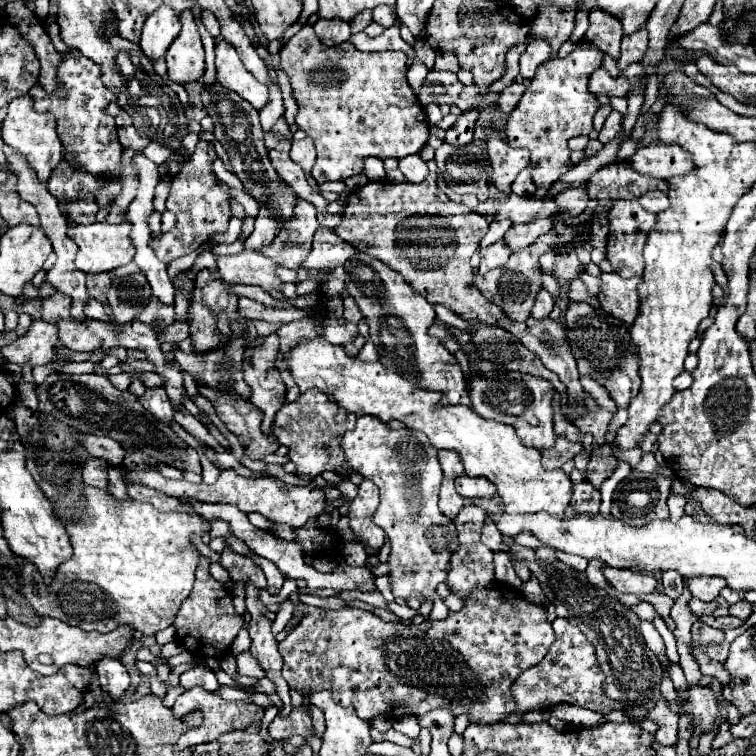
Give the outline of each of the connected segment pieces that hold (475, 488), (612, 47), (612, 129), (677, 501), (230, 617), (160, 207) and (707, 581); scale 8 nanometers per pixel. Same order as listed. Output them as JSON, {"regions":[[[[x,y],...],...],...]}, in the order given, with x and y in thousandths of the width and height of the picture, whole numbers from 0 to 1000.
{"regions":[[[[608,628],[603,631],[603,649],[611,657],[630,657],[630,655],[656,655],[656,642],[651,642],[646,634],[640,631],[619,631],[619,628]]],[[[783,12],[780,15],[780,36],[772,52],[788,60],[796,70],[817,78],[820,75],[820,54],[823,54],[823,33],[815,22],[802,15]]],[[[810,147],[810,149],[804,152],[804,157],[802,157],[802,163],[799,163],[791,184],[794,184],[796,189],[804,189],[804,187],[810,187],[810,184],[820,176],[820,171],[823,171],[823,152],[820,152],[817,147]]],[[[894,652],[886,655],[886,660],[884,660],[884,673],[886,673],[886,689],[889,689],[889,692],[899,689],[899,684],[905,681],[905,668],[907,668],[905,655],[894,655]]],[[[265,737],[262,753],[259,753],[257,779],[254,779],[251,790],[241,798],[238,811],[235,811],[235,816],[230,821],[230,829],[233,829],[233,845],[235,845],[235,851],[246,861],[251,861],[257,869],[262,869],[265,874],[272,874],[272,872],[288,872],[288,874],[294,874],[302,866],[310,843],[323,829],[323,819],[310,808],[307,784],[291,769],[286,769],[275,758],[278,745],[280,745],[278,739]]],[[[214,238],[206,246],[202,271],[204,271],[204,276],[213,283],[220,276],[218,267],[222,262],[224,253],[225,253],[225,242],[221,239]]],[[[925,762],[910,766],[907,776],[913,779],[915,790],[921,790],[926,795],[942,795],[950,790],[952,779],[960,776],[960,771],[952,763]]]]}

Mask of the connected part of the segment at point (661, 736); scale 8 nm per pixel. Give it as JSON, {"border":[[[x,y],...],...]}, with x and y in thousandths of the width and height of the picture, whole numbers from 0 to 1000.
{"border":[[[873,922],[865,930],[865,938],[854,943],[852,951],[862,951],[870,959],[868,980],[876,985],[894,985],[894,970],[897,970],[897,943],[892,943],[878,922]]]}

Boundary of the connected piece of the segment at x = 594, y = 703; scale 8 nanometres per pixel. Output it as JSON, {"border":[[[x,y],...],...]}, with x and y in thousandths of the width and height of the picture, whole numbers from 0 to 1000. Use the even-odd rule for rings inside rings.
{"border":[[[738,816],[730,824],[735,848],[730,851],[725,866],[704,885],[690,888],[690,893],[677,903],[677,919],[683,927],[683,946],[693,946],[698,940],[728,940],[741,930],[765,933],[772,938],[791,940],[796,946],[820,938],[825,940],[825,930],[807,925],[799,917],[799,888],[788,872],[788,858],[778,851],[775,840],[751,819]]]}

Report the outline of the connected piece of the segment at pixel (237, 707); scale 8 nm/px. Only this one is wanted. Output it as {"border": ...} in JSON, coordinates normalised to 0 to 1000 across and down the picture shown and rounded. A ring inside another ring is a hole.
{"border":[[[254,909],[254,911],[246,911],[230,930],[228,935],[228,943],[233,948],[241,948],[257,938],[265,938],[270,943],[270,954],[265,962],[259,964],[249,964],[243,972],[238,972],[233,988],[238,991],[246,991],[246,988],[257,988],[257,985],[265,985],[265,983],[278,983],[280,978],[291,975],[296,967],[307,967],[307,964],[323,964],[333,956],[341,956],[349,946],[349,938],[336,933],[336,930],[323,930],[323,927],[296,927],[288,917],[280,917],[280,914],[272,914],[267,909]]]}

